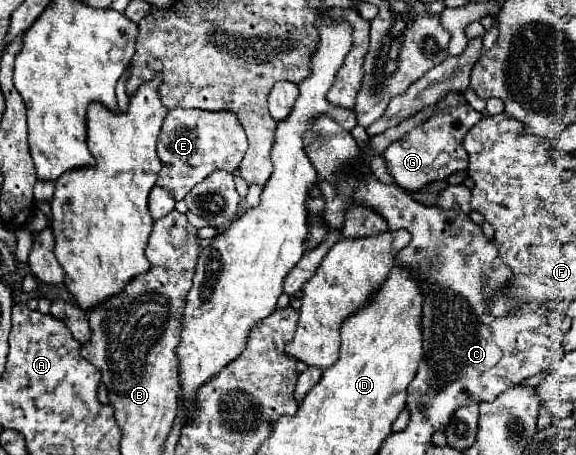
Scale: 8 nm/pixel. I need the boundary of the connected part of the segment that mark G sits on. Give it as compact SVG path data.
M448 93L448 95L450 101L448 97L438 101L438 105L446 105L442 111L438 111L438 115L432 115L428 121L424 121L420 127L408 133L402 141L394 141L384 151L388 173L406 191L420 191L424 185L432 181L440 181L452 173L468 169L468 153L462 147L462 141L468 129L482 119L482 113L472 109L462 93Z

